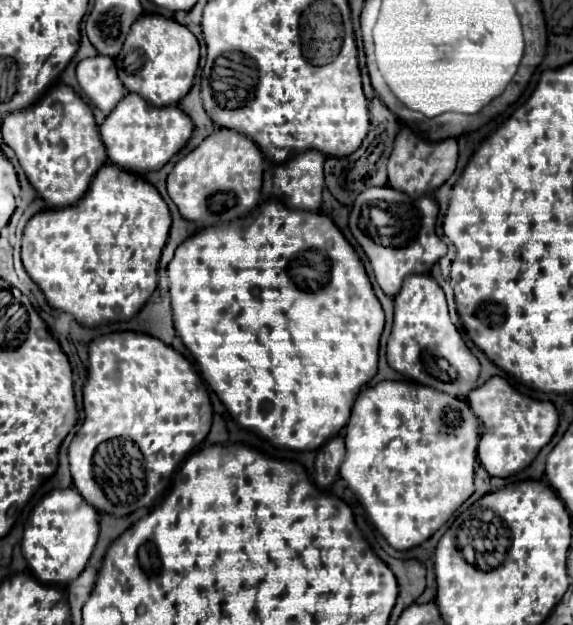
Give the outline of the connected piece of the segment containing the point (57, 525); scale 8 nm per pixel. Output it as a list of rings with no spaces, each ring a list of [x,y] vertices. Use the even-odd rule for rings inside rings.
[[[76,488],[54,490],[34,508],[30,524],[24,530],[22,554],[28,560],[28,564],[32,566],[34,576],[42,584],[66,584],[66,582],[76,580],[82,574],[82,570],[96,546],[96,540],[98,540],[98,512],[92,506],[88,506],[88,502],[84,502],[84,498],[80,498],[80,492]]]

